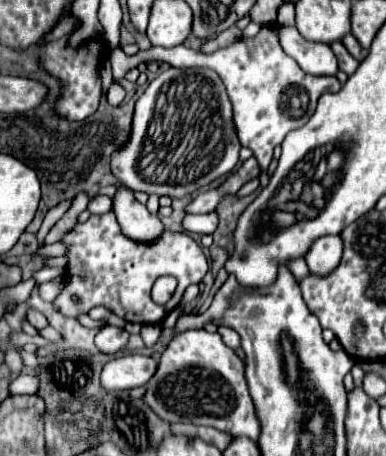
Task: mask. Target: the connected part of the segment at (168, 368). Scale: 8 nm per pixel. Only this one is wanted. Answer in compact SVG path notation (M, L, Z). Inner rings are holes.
M204 328L180 334L174 344L176 346L168 346L164 350L154 378L146 384L142 402L170 424L184 422L210 426L234 438L246 436L256 440L262 428L246 388L244 362L236 356L236 352L222 342L218 332L210 334Z

